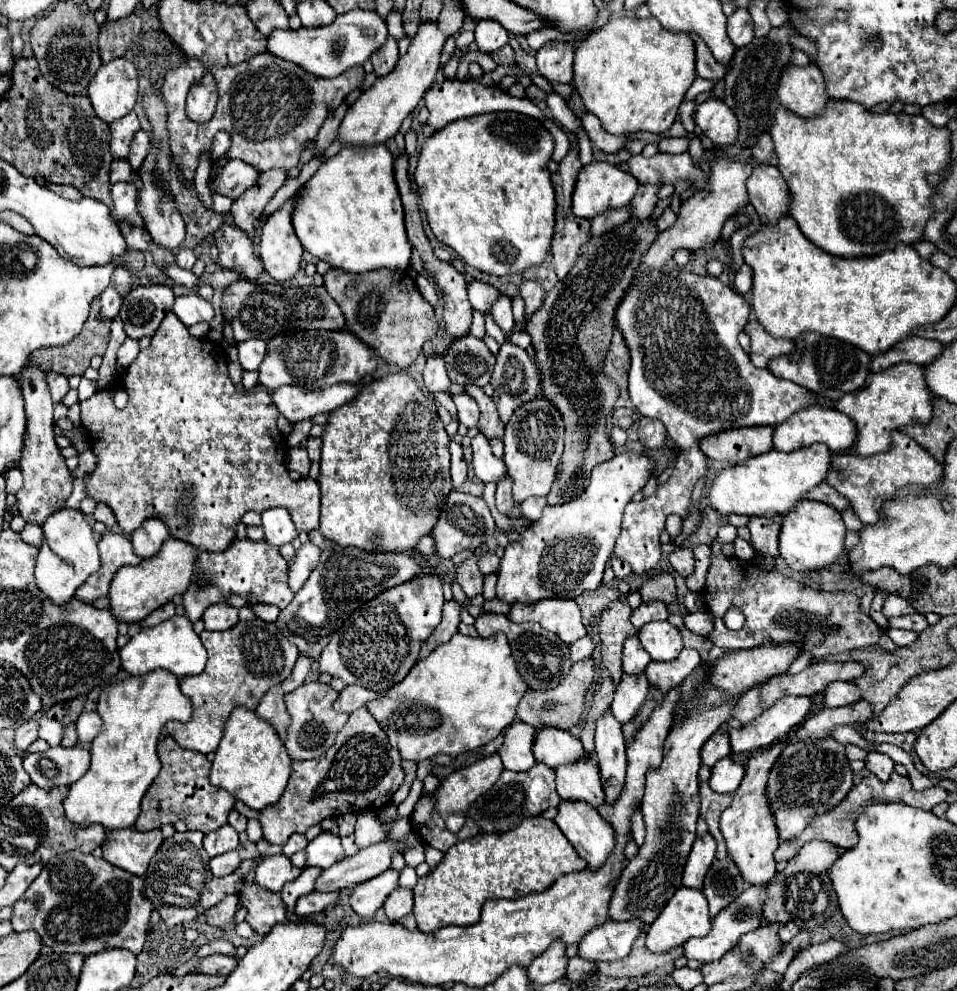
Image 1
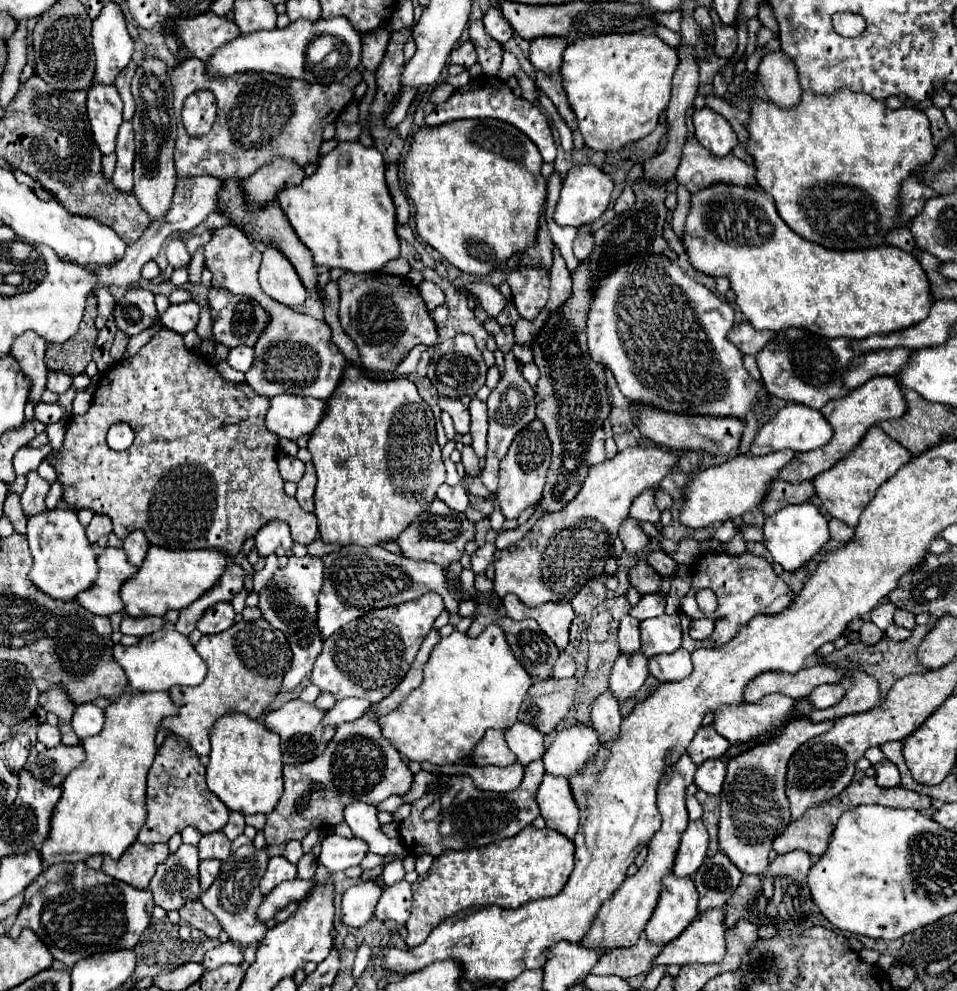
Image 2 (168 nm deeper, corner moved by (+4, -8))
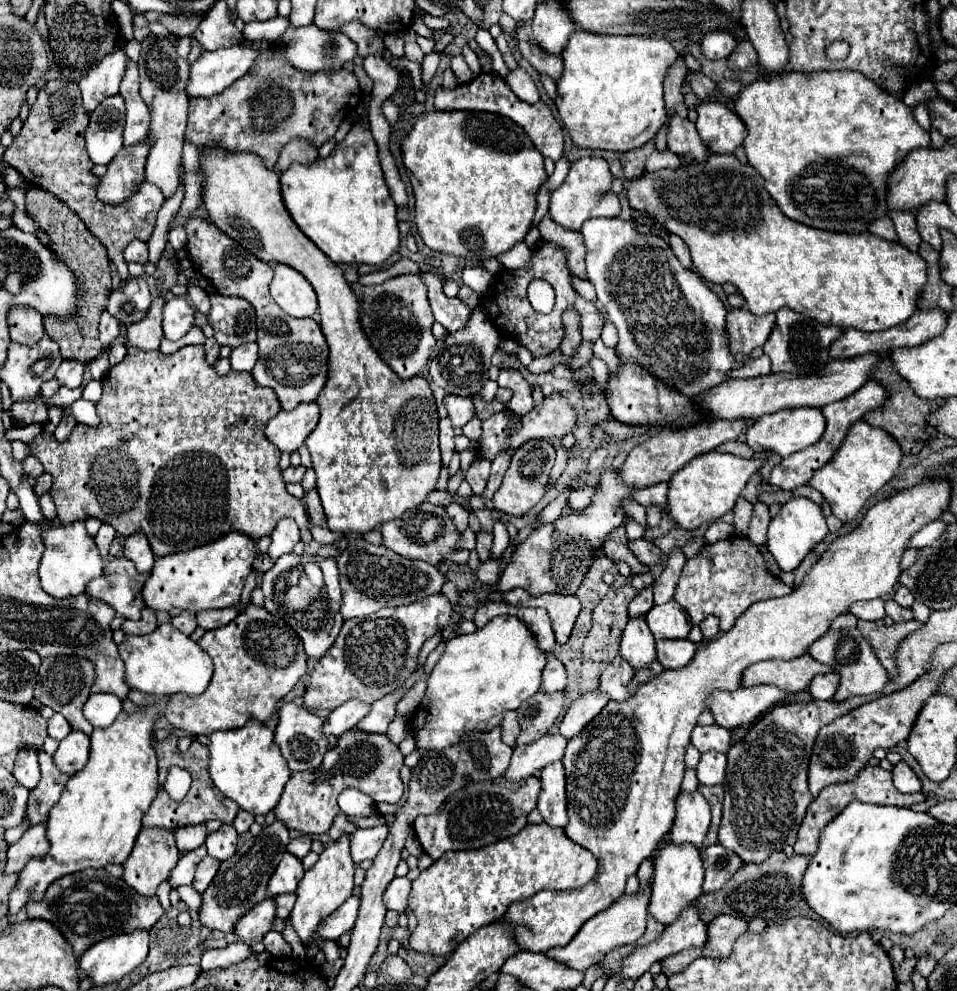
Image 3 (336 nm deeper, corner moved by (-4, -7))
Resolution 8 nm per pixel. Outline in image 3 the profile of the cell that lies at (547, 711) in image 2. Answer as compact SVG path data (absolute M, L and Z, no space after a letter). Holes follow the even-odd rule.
M537 692L529 700L525 700L517 708L517 720L521 724L521 734L517 738L517 746L525 746L529 742L539 740L543 734L549 732L561 710L565 708L567 698L563 692L555 694L545 694Z

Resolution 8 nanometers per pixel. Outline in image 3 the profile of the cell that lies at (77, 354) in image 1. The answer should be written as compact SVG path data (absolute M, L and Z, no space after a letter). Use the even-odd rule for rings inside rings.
M31 186L27 190L25 214L37 224L39 230L43 230L49 236L49 248L53 250L53 254L77 276L77 312L69 316L69 320L61 320L61 316L43 318L45 334L59 342L65 360L89 362L103 350L97 328L99 316L105 310L111 292L111 262L107 258L107 248L85 228L85 224L73 214L73 210L69 210L67 204L63 204L43 188Z

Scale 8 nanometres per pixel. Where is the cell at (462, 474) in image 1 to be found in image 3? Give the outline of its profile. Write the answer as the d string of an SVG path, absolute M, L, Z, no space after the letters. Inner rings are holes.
M453 502L453 504L449 504L449 506L445 508L445 512L447 512L447 516L453 520L457 532L465 532L465 530L467 530L467 518L469 518L469 512L467 512L461 504Z

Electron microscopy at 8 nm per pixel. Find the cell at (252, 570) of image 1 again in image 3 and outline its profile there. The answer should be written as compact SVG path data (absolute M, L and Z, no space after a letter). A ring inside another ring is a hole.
M185 610L185 612L177 614L177 616L171 616L171 624L173 624L177 630L181 630L183 634L187 634L187 636L197 628L195 614L189 612L189 610Z

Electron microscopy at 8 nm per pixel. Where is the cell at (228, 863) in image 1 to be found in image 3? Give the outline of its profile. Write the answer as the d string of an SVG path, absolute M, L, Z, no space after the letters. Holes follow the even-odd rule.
M205 856L203 860L201 860L201 864L197 866L197 872L195 872L195 878L193 878L193 888L197 890L197 892L205 892L205 888L211 884L211 880L213 880L213 876L217 874L217 870L219 870L219 860L213 860L211 856Z

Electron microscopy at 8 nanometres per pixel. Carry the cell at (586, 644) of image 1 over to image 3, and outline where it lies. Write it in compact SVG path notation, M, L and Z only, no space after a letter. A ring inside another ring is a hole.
M549 656L547 658L547 666L543 670L543 684L541 684L541 692L553 694L553 692L561 692L567 686L567 672L563 668L563 664L555 658Z

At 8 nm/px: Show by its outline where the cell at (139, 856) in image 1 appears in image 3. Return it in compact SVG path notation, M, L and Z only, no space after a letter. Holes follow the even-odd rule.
M143 828L135 840L133 852L125 860L123 880L143 896L155 896L157 886L169 878L169 872L179 860L179 850L175 846L175 832L157 832L155 828Z

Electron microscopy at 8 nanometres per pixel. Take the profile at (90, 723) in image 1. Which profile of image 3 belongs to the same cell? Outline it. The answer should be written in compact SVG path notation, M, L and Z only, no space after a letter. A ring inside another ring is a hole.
M91 694L85 702L83 714L95 728L107 728L121 712L121 698L113 694Z

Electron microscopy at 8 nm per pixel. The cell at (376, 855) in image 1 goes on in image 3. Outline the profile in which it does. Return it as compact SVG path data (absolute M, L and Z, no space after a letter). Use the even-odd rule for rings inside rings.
M267 898L265 902L257 904L253 912L247 912L245 916L241 916L241 920L237 920L237 928L233 928L233 934L243 942L263 938L271 930L273 920L275 920L275 902Z

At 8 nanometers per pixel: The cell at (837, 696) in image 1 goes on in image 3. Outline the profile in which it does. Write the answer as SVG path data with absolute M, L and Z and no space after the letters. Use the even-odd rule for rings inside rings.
M835 672L817 674L809 684L809 692L817 700L831 700L837 690L837 684L839 684L839 676Z

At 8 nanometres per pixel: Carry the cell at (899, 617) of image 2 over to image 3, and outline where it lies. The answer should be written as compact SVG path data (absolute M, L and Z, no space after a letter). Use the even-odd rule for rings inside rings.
M899 586L897 590L895 590L895 594L893 594L893 600L897 602L897 604L901 604L901 606L905 606L905 608L909 608L911 604L913 604L913 594L905 588L905 586Z

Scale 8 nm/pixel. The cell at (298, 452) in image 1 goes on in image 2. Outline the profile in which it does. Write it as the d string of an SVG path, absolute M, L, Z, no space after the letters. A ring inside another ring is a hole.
M285 455L285 457L279 459L279 471L281 471L281 477L283 477L285 481L297 483L297 481L303 477L305 463L303 463L301 459L297 459L297 457Z

